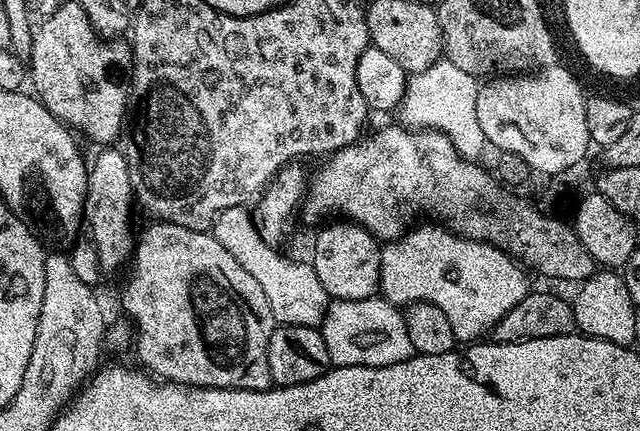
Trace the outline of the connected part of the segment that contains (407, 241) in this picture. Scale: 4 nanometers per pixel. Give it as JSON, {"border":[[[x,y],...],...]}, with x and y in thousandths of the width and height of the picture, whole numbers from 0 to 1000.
{"border":[[[661,520],[644,538],[631,536],[623,555],[597,568],[592,589],[595,613],[592,677],[606,698],[581,691],[577,696],[517,696],[513,703],[502,768],[508,784],[508,803],[514,810],[519,847],[533,854],[614,849],[622,835],[633,835],[644,824],[645,810],[636,796],[634,777],[620,766],[620,715],[617,724],[611,705],[634,710],[647,696],[667,696],[677,710],[683,710],[695,729],[695,738],[702,738],[713,791],[742,794],[753,782],[748,780],[753,770],[755,777],[766,773],[773,752],[783,747],[783,738],[789,738],[789,729],[795,729],[795,719],[802,719],[802,710],[808,710],[808,701],[814,701],[814,691],[823,687],[827,661],[817,643],[819,624],[791,585],[781,582],[770,566],[752,557],[728,557],[723,548],[700,538],[691,524],[673,520]]]}

